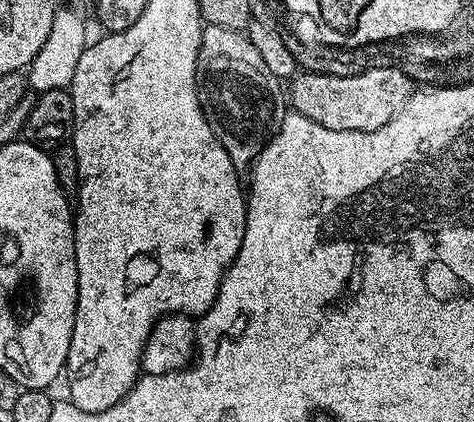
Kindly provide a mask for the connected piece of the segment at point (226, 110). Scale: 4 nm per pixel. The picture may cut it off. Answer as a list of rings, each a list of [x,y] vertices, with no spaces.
[[[209,24],[201,34],[195,85],[209,130],[217,134],[217,142],[225,146],[225,154],[229,154],[235,168],[250,169],[263,147],[275,137],[284,118],[285,96],[279,93],[281,81],[265,66],[261,54],[257,54],[253,42],[243,32]]]

